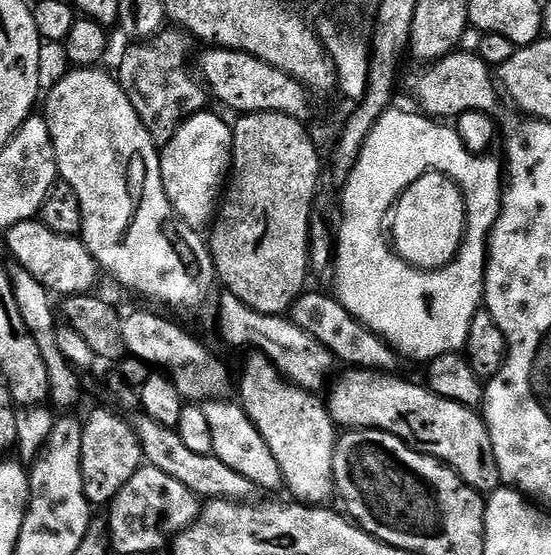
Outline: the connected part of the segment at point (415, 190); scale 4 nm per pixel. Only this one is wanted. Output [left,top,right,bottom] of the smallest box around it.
[392,171,466,273]

